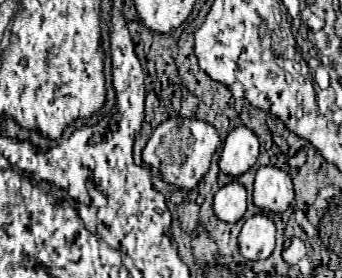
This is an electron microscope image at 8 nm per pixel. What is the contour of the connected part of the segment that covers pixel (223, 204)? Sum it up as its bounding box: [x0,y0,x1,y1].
[213,182,247,222]

